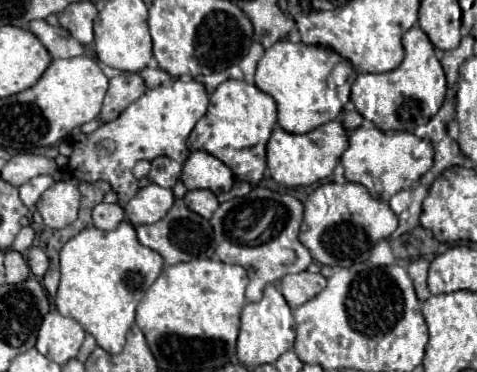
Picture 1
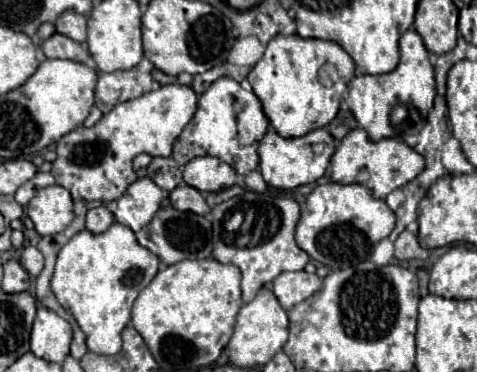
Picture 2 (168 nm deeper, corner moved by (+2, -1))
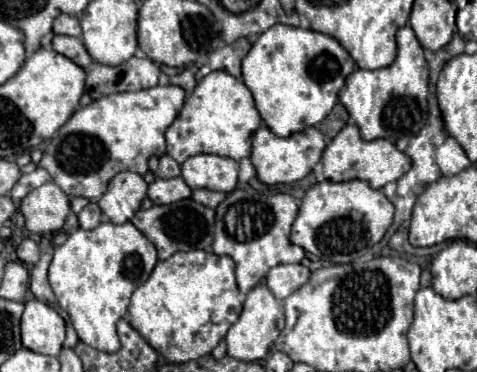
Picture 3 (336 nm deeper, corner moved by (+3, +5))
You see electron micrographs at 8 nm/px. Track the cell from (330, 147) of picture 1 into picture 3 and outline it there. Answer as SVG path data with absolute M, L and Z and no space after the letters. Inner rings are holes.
M260 126L252 138L252 154L250 160L256 168L256 176L260 182L272 186L272 184L290 184L296 180L302 180L306 174L310 174L312 166L320 162L320 156L326 148L324 134L318 128L306 128L302 132L296 132L288 138L280 138L270 132L268 126Z

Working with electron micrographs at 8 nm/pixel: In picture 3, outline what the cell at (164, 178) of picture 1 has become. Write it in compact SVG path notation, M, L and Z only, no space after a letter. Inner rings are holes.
M162 156L160 158L160 168L158 168L158 176L160 178L176 178L180 176L180 164L176 160L172 160L170 156Z

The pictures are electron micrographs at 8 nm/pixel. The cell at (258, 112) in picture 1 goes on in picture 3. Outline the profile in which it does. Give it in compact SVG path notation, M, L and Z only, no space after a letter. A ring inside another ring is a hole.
M242 69L240 80L230 76L228 72L210 72L208 76L204 76L194 92L190 96L186 96L186 102L180 110L180 114L176 116L176 120L168 126L166 130L166 146L168 146L168 156L172 156L178 164L182 164L186 158L196 156L196 154L218 154L218 156L228 156L234 160L240 160L244 156L250 156L252 150L252 136L256 132L256 128L260 126L262 118L254 106L252 94L246 88L244 80L242 80Z

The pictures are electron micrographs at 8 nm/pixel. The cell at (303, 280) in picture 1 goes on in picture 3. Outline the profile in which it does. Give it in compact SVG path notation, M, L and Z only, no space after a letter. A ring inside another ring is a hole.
M280 264L274 266L266 276L266 286L278 300L284 300L294 290L304 286L310 278L310 270L302 264Z

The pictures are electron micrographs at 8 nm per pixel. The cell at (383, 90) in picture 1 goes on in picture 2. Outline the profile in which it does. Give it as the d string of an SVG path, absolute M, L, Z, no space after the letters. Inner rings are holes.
M409 28L399 38L401 62L393 72L379 76L355 76L349 82L349 94L345 102L349 104L355 120L369 132L371 140L381 138L403 138L407 134L417 134L427 120L429 110L435 100L435 72L429 62L429 52L421 36Z

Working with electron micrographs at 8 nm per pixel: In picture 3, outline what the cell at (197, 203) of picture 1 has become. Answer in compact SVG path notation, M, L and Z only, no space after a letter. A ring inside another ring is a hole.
M156 178L148 186L148 198L152 200L152 204L172 204L190 196L192 196L192 190L182 178L172 178L172 180Z

